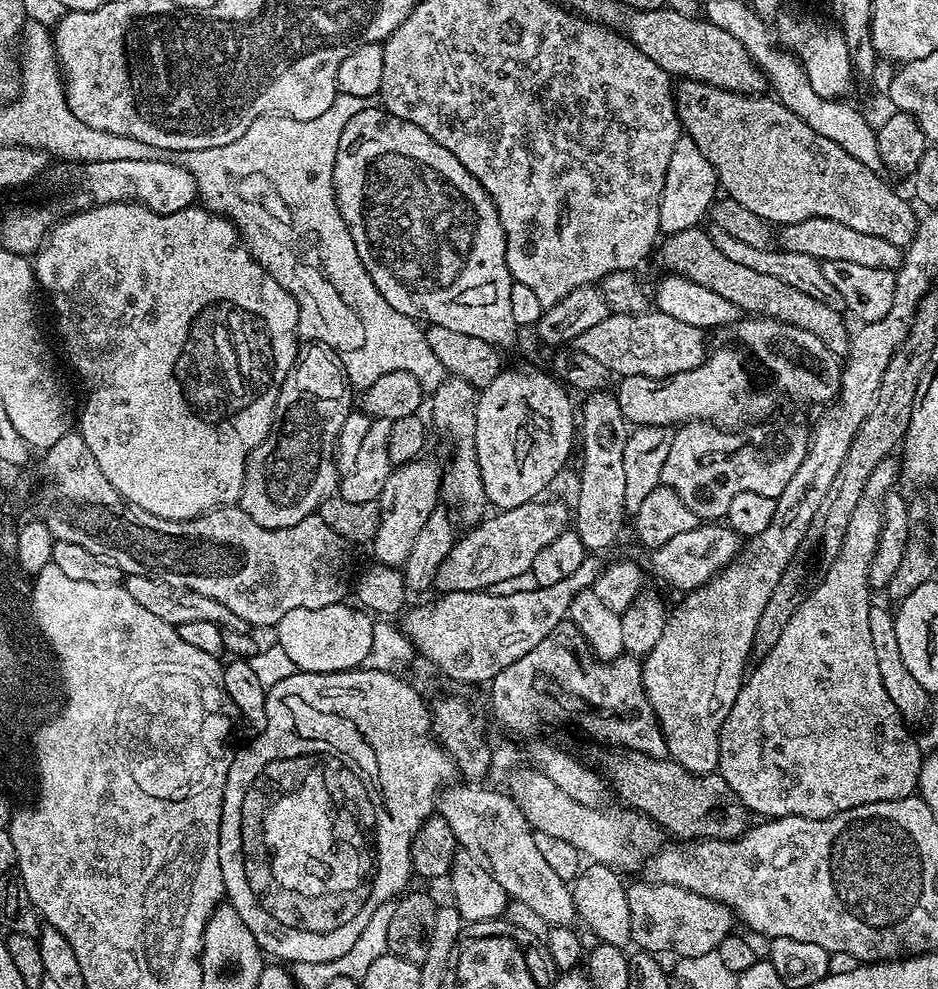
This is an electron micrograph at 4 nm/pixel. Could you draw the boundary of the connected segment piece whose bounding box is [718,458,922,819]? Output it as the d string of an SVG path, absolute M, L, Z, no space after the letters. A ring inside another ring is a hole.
M887 458L878 462L873 473L866 481L863 498L850 514L849 526L843 535L835 560L827 565L827 570L823 573L822 579L816 587L805 595L804 601L794 611L793 617L782 627L782 634L778 637L778 642L766 655L759 657L756 669L754 667L747 673L744 684L741 686L741 693L738 694L737 701L734 702L733 709L724 721L720 730L720 763L718 775L726 782L729 793L735 796L749 813L760 815L760 818L775 818L781 816L801 816L810 819L826 819L836 812L841 812L854 806L866 806L870 802L886 802L887 800L897 800L913 795L917 791L920 781L920 761L922 751L916 745L914 737L908 733L909 725L905 723L903 717L890 696L886 694L886 689L882 684L881 671L878 670L877 655L874 654L874 645L870 638L870 622L868 621L868 610L870 600L870 569L872 559L878 546L878 538L882 530L882 508L879 503L869 500L870 496L880 496L884 498L893 491L896 484L896 476L901 475L899 463L895 459Z

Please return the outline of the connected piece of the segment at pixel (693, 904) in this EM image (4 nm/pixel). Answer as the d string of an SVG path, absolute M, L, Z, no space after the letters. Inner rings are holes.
M644 878L637 884L629 883L627 890L631 943L636 944L637 949L653 954L676 952L677 957L697 956L716 951L722 938L733 935L732 909L702 894L694 894L673 884L649 882Z

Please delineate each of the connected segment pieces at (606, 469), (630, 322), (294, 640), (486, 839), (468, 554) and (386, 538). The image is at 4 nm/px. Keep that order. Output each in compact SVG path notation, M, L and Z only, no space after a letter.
M608 390L593 391L578 408L578 456L580 452L580 493L574 504L574 531L589 553L608 548L620 536L626 494L626 474L622 467L624 440L630 428L618 410L615 395Z
M657 310L640 314L612 312L580 334L572 344L575 351L591 356L609 373L617 372L617 377L649 376L651 380L662 380L679 372L694 370L704 361L704 336L703 329L689 326Z
M348 602L322 606L318 610L290 610L290 614L282 614L282 618L274 625L276 632L275 643L282 650L286 650L290 662L301 673L309 672L346 672L353 668L359 668L369 659L371 654L371 638L373 617L367 611L359 607L351 608Z
M476 782L459 783L453 788L445 787L438 796L439 815L454 830L457 845L474 854L513 901L530 906L549 926L571 925L577 919L572 888L542 859L534 843L534 830L511 795L491 792L484 788L488 786Z
M548 499L506 508L492 514L496 516L489 520L481 519L477 528L470 529L461 540L459 537L445 554L436 571L435 583L440 583L444 592L483 592L504 586L496 584L518 579L523 572L524 575L531 573L538 552L544 546L550 546L570 524L569 505L567 508Z
M417 458L409 464L393 467L392 473L386 478L386 484L382 486L379 498L380 521L376 531L376 539L371 543L370 549L376 555L377 565L402 566L410 554L410 546L414 546L414 538L418 538L418 530L426 526L426 518L438 507L442 500L442 468L432 460Z

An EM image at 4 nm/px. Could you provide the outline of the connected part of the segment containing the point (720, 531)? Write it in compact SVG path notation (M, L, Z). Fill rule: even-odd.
M700 522L694 530L686 530L686 534L677 534L661 548L651 549L649 556L652 557L648 564L658 579L665 580L672 588L677 588L678 593L685 594L718 575L731 563L741 547L741 537L723 523Z

